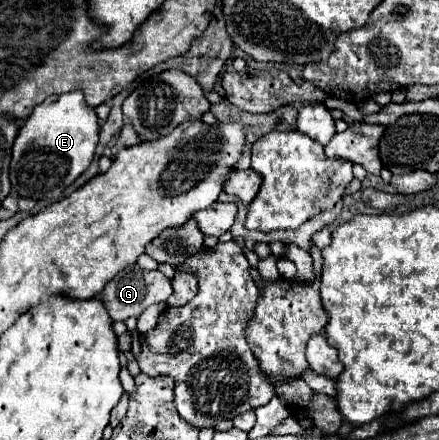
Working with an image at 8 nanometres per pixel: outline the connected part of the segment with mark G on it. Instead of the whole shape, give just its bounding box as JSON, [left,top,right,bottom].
[102,264,172,320]

